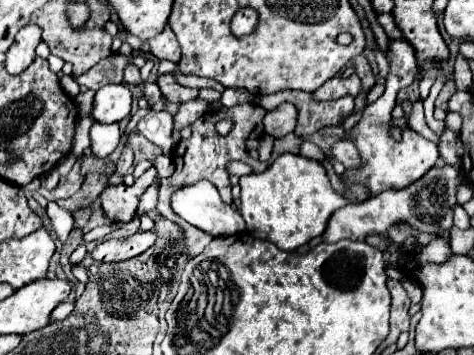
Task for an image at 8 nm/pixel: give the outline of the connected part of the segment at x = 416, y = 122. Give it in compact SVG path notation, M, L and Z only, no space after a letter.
M416 101L416 103L412 105L412 113L408 115L408 127L410 127L410 129L414 129L416 133L420 133L422 137L426 137L426 139L430 139L430 141L438 143L438 141L436 141L436 133L434 133L434 131L426 125L426 121L424 121L422 101Z

